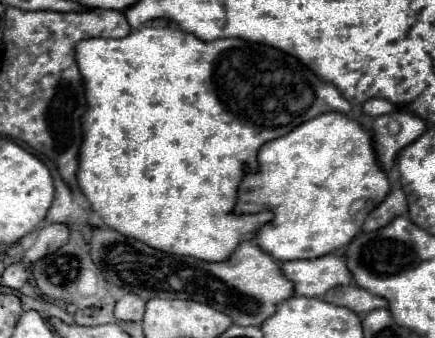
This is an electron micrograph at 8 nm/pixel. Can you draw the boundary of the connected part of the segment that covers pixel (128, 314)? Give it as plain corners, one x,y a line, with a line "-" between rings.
125,294
115,304
115,318
123,322
139,322
145,314
145,300
135,294

